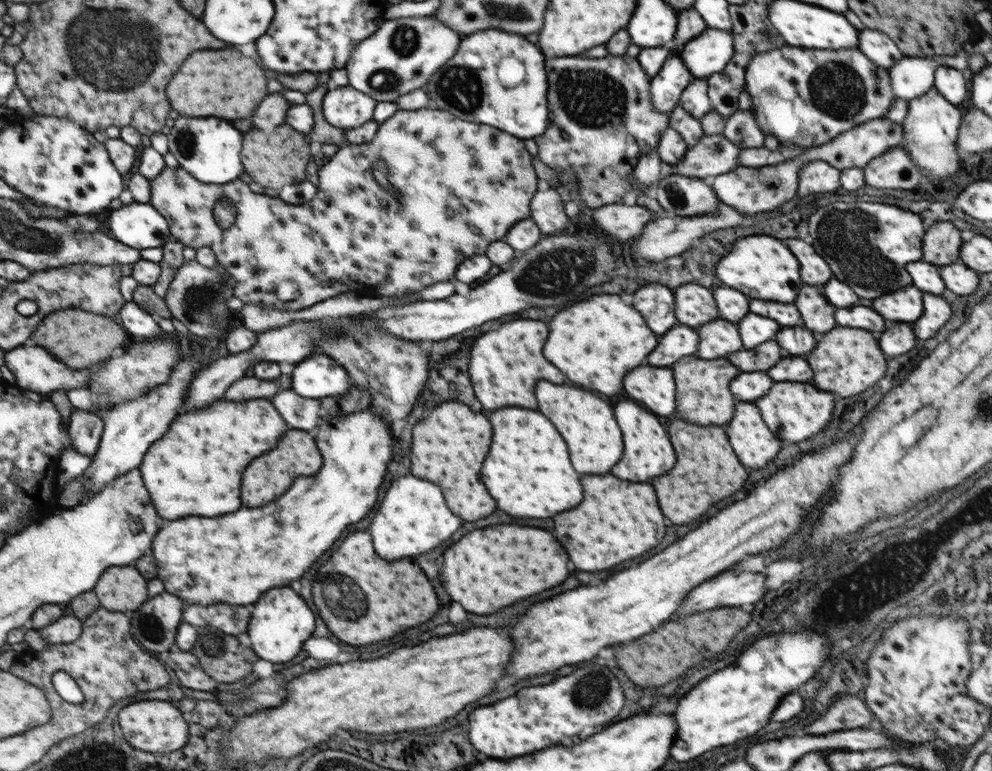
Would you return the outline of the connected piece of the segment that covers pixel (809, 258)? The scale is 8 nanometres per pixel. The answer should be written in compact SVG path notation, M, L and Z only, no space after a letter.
M786 240L784 244L800 260L802 282L806 282L810 286L820 286L832 278L830 266L816 254L816 250L810 244L806 244L804 240Z

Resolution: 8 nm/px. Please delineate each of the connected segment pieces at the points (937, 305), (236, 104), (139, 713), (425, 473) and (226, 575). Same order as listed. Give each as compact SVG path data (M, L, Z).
M924 294L924 314L912 324L912 330L918 338L928 340L948 322L950 314L950 304L942 296Z
M202 50L186 60L186 68L178 72L178 80L170 84L170 100L174 100L174 110L182 116L217 116L236 120L246 118L256 110L258 102L269 94L267 82L265 69L236 50Z
M144 700L125 708L126 712L122 712L122 732L126 732L126 740L130 740L134 748L143 752L172 752L188 742L188 724L176 706L158 700Z
M444 402L424 420L420 420L414 430L412 448L412 474L438 484L444 492L448 508L466 522L474 522L490 516L496 510L494 498L488 494L480 480L482 462L490 450L492 428L486 416L472 412L466 404Z
M366 409L360 412L353 412L348 415L336 415L335 417L326 417L320 419L318 422L318 436L315 438L318 450L323 458L323 465L320 470L310 478L296 478L292 488L280 496L278 500L270 502L268 506L264 508L244 508L242 512L234 512L230 516L218 516L218 518L200 518L200 516L190 516L190 520L174 520L170 524L166 524L162 528L162 536L158 536L158 544L154 544L154 556L156 556L156 562L158 562L158 576L160 580L164 582L166 590L182 600L188 600L191 604L216 604L216 602L224 602L224 604L254 604L258 600L258 596L262 592L266 592L268 588L276 588L276 586L286 586L286 582L292 582L292 580L298 580L314 562L318 556L322 556L334 540L338 540L342 536L342 532L350 526L350 524L356 524L360 522L378 502L378 488L386 476L386 468L388 463L392 461L392 429L391 426L381 419L380 415L377 415L374 411Z

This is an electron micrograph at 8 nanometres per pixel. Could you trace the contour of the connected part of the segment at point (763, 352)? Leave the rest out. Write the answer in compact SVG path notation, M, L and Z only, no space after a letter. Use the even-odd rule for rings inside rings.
M770 340L754 350L740 350L728 356L728 360L742 372L766 372L782 360L782 348Z

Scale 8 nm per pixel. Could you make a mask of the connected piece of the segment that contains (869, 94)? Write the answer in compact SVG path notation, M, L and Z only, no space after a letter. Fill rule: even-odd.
M782 46L778 50L761 52L746 67L744 91L752 98L750 112L764 136L774 136L782 145L802 145L808 149L831 142L859 124L887 116L895 99L888 70L874 64L858 48L804 50Z

